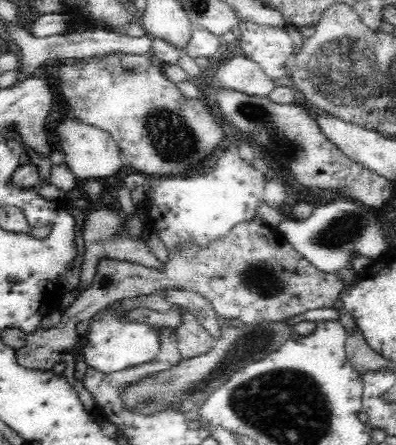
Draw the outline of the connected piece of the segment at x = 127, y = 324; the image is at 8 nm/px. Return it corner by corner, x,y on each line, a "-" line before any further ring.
116,303
100,309
88,321
88,331
85,334
88,342
83,350
84,361
88,366
108,375
150,363
158,358
160,337
157,337
157,329
148,324
129,321
127,314
128,311
122,309
122,303

